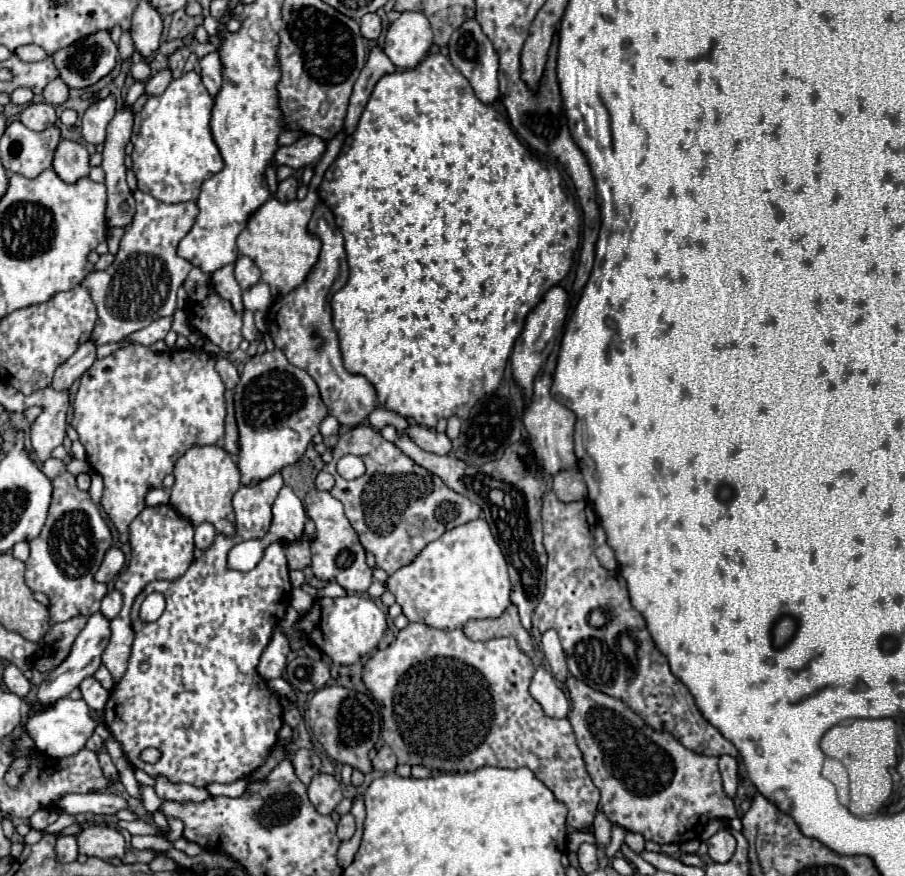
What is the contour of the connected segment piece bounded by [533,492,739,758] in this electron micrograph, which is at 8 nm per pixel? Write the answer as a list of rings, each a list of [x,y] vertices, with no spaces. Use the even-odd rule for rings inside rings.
[[[549,492],[543,498],[543,508],[541,508],[541,520],[543,520],[543,546],[547,552],[547,584],[545,584],[545,594],[541,598],[541,602],[537,604],[535,612],[533,612],[533,626],[539,628],[539,632],[545,632],[547,628],[555,628],[563,646],[563,652],[567,656],[567,666],[571,676],[575,676],[577,680],[583,680],[585,684],[589,684],[591,688],[605,692],[613,698],[623,700],[633,712],[637,712],[651,728],[661,730],[661,732],[669,732],[673,734],[687,750],[695,752],[695,754],[703,754],[703,756],[723,756],[729,754],[733,758],[739,758],[737,748],[725,740],[721,736],[721,732],[717,728],[713,728],[697,710],[693,696],[689,694],[689,690],[671,674],[667,658],[655,648],[647,624],[643,620],[643,616],[631,606],[629,602],[629,594],[627,594],[627,586],[621,580],[621,576],[617,572],[607,572],[599,560],[595,558],[595,546],[593,546],[593,536],[585,518],[585,502],[561,502],[557,500],[555,492]],[[591,610],[601,610],[607,618],[607,624],[601,628],[593,628],[589,626],[589,614]],[[583,642],[587,646],[585,654],[577,654],[577,644]],[[625,646],[635,646],[635,652],[625,650]]]

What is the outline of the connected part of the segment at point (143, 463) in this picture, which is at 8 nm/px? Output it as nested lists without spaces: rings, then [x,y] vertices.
[[[125,346],[125,348],[119,348],[117,352],[109,354],[107,358],[101,358],[101,360],[95,360],[93,366],[81,376],[79,380],[79,390],[75,392],[75,398],[71,402],[73,406],[73,418],[71,418],[71,426],[77,430],[79,434],[79,442],[85,446],[85,452],[87,452],[87,462],[101,474],[103,478],[103,498],[101,498],[101,506],[103,510],[107,512],[107,516],[113,520],[113,524],[117,526],[119,534],[125,536],[127,534],[127,528],[131,524],[131,520],[145,508],[145,494],[153,488],[163,488],[163,478],[167,474],[173,472],[175,468],[175,462],[193,446],[205,446],[205,444],[215,444],[223,438],[223,432],[225,432],[225,398],[223,398],[223,392],[225,392],[225,384],[221,380],[221,376],[217,374],[215,370],[215,358],[207,352],[201,352],[201,350],[195,350],[195,348],[187,348],[187,350],[167,350],[167,352],[161,352],[161,354],[153,354],[151,348],[147,346]]]

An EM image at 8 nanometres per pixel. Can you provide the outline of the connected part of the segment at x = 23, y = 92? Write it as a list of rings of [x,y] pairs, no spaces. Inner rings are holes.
[[[17,88],[15,92],[11,94],[11,100],[14,104],[23,105],[29,104],[33,100],[33,92],[29,88]]]

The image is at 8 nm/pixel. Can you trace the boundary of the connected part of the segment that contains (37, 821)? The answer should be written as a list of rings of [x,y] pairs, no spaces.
[[[39,808],[39,810],[29,818],[29,822],[31,822],[31,828],[35,828],[35,830],[45,830],[49,824],[53,824],[53,822],[57,820],[57,816],[59,816],[59,812],[57,812],[55,808]]]

